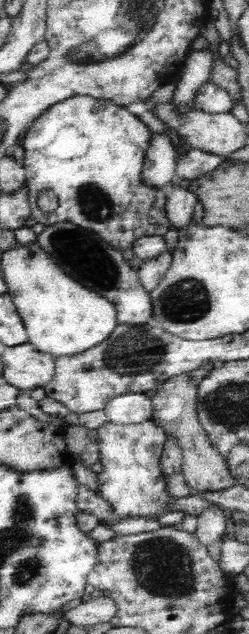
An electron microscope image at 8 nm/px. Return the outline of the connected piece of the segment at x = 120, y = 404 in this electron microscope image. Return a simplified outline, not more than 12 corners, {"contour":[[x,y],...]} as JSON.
{"contour":[[144,393],[113,397],[103,410],[110,423],[151,419],[153,401]]}

